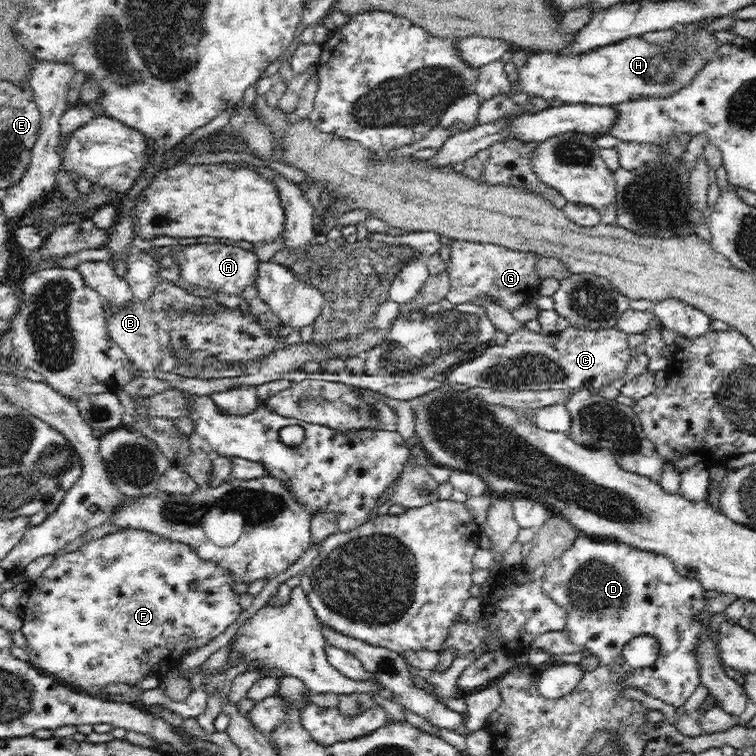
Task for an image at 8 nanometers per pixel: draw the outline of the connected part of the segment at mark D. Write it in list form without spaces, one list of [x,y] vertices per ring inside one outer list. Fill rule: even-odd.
[[[582,534],[568,551],[551,562],[544,574],[544,581],[544,591],[548,591],[561,606],[568,608],[569,620],[566,629],[570,631],[570,637],[582,646],[582,649],[589,650],[589,654],[598,656],[600,662],[614,665],[618,671],[625,671],[628,663],[623,662],[624,658],[621,656],[626,644],[632,638],[642,635],[656,638],[659,642],[658,658],[650,666],[637,669],[636,674],[628,676],[630,685],[636,685],[636,688],[676,708],[682,706],[700,686],[701,678],[695,661],[694,643],[698,633],[702,628],[708,627],[708,623],[696,620],[695,616],[704,608],[707,600],[704,600],[700,585],[695,580],[680,578],[663,556],[640,551],[625,543],[602,542]]]

